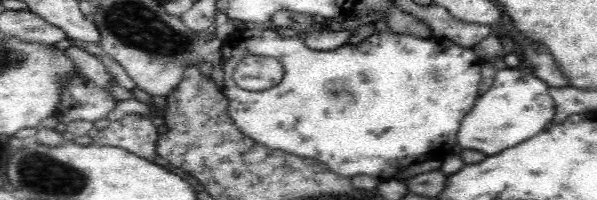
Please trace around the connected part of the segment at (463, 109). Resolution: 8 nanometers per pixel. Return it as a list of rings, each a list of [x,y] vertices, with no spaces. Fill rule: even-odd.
[[[237,28],[225,41],[222,42],[222,63],[221,67],[224,71],[224,96],[228,99],[228,112],[233,118],[237,128],[252,138],[256,143],[267,147],[268,149],[284,150],[286,153],[296,154],[298,157],[309,157],[327,166],[332,173],[349,179],[358,175],[368,175],[375,179],[389,179],[395,173],[399,173],[401,169],[407,169],[414,164],[424,163],[429,159],[444,159],[451,154],[453,147],[458,144],[457,133],[460,129],[461,121],[477,101],[479,95],[479,83],[481,83],[481,66],[485,61],[479,58],[472,48],[462,48],[460,45],[453,43],[450,39],[431,38],[423,39],[415,36],[398,34],[393,31],[385,31],[383,34],[374,33],[371,37],[367,37],[355,47],[355,45],[347,45],[335,49],[335,51],[317,51],[309,49],[309,46],[303,41],[303,36],[294,36],[282,38],[277,33],[277,29],[239,29]],[[248,55],[260,55],[277,58],[284,69],[282,80],[279,84],[270,87],[269,90],[263,91],[247,91],[239,87],[232,78],[235,67],[241,59]]]

